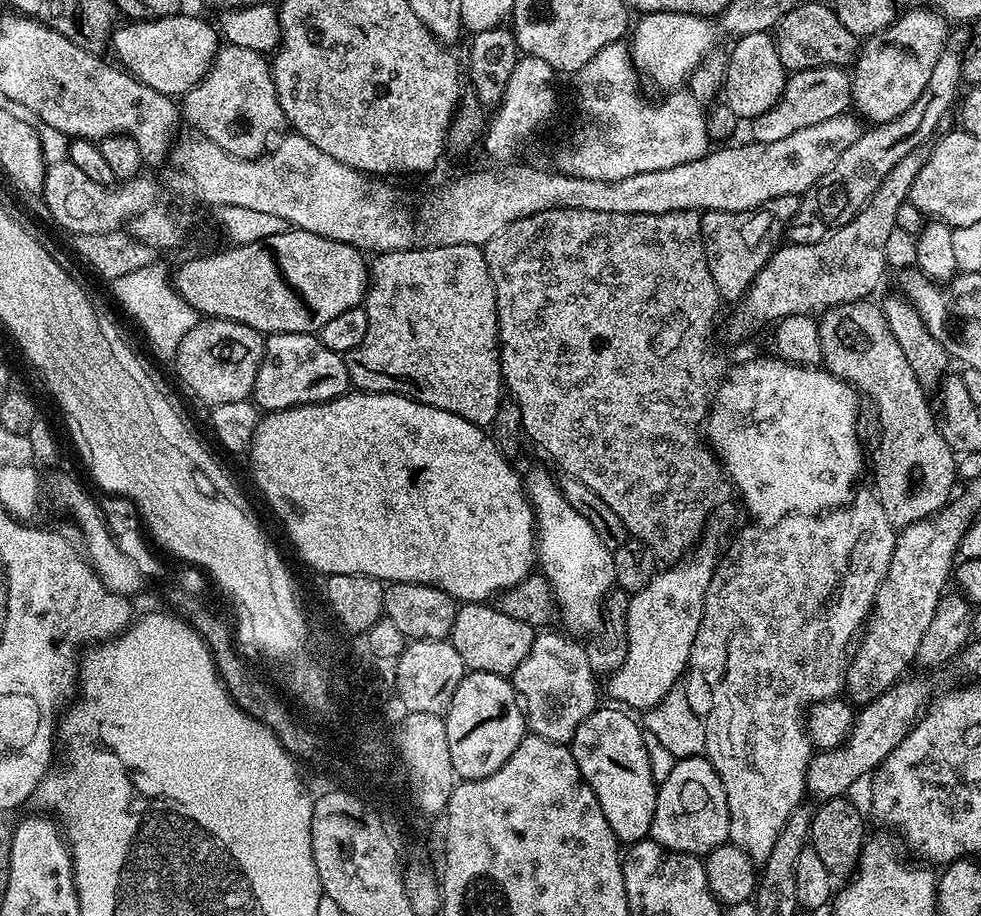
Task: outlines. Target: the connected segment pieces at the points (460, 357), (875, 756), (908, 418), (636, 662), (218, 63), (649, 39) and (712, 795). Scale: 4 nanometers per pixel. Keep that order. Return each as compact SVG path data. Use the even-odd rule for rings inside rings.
M474 244L458 246L413 246L402 248L398 252L382 252L370 264L370 287L362 301L362 307L368 325L366 338L354 350L344 356L344 365L348 371L349 381L362 392L392 392L396 396L405 396L408 400L416 400L419 404L434 406L438 410L446 410L450 414L458 414L458 418L466 418L466 422L481 426L490 426L498 414L502 403L502 377L500 375L500 321L496 315L496 288L486 266L483 247Z
M901 679L859 709L852 731L843 746L820 750L813 755L812 763L808 765L806 788L809 793L816 792L817 801L844 796L847 788L854 787L864 775L867 777L875 773L881 762L894 750L894 746L905 740L908 733L916 727L930 703L933 692L926 681L908 679Z
M869 299L856 300L854 303L837 305L821 313L818 320L820 353L825 369L839 376L857 393L869 398L878 424L878 440L870 452L870 464L874 466L876 497L893 522L902 524L916 520L927 520L948 504L958 482L957 453L941 434L939 419L935 409L930 406L929 395L919 384L898 340L894 338L889 322L879 303Z
M706 544L697 547L687 562L673 563L669 567L672 568L669 572L657 571L655 578L650 582L650 586L646 586L646 590L635 593L629 599L628 653L620 669L607 677L608 692L617 700L613 700L617 705L628 710L652 708L665 694L677 687L678 681L685 675L690 650L694 646L694 638L698 634L698 626L702 622L704 591L710 586L710 580L718 563L718 548L716 552L714 545Z
M233 44L221 47L203 80L184 93L182 116L196 127L193 129L199 135L241 160L263 156L270 141L281 131L279 128L286 124L265 53Z
M649 12L647 14L641 15L639 19L640 21L638 21L637 24L635 21L634 27L630 32L630 51L632 54L632 62L636 65L637 69L643 73L643 75L645 72L645 74L648 75L654 83L661 84L661 86L664 87L664 90L679 89L681 85L683 85L680 83L682 83L683 80L687 78L687 76L689 79L689 77L695 73L696 69L699 68L700 65L703 64L709 56L713 55L715 48L712 47L714 47L716 44L716 28L714 25L712 25L715 23L713 23L713 21L707 16L692 16L688 12Z
M703 755L677 759L672 765L670 774L666 779L659 781L656 789L656 809L650 833L651 839L658 841L663 848L673 848L676 852L707 854L728 840L729 826L730 814L726 806L726 790L714 766Z

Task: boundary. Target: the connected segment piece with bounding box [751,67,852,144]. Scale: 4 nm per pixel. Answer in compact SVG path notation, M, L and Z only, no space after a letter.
M811 68L789 75L780 101L766 114L757 116L751 125L751 139L758 144L790 138L796 130L826 122L828 118L845 115L852 104L852 78L844 68Z

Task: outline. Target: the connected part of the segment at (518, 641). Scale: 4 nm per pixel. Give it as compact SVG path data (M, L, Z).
M485 602L483 604L461 603L457 607L450 639L454 650L458 650L458 655L462 657L465 669L511 677L512 671L520 665L522 658L530 654L536 637L537 633L525 620L510 618L510 614Z

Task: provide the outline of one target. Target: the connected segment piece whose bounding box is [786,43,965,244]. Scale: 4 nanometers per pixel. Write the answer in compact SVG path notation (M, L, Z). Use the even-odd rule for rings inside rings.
M949 43L934 62L934 70L930 74L930 82L926 82L926 90L897 120L891 120L886 124L877 124L869 127L861 133L858 142L834 162L834 166L823 176L815 188L811 189L801 199L798 214L787 225L786 236L794 244L813 244L822 242L826 237L846 226L855 218L863 208L868 205L872 195L877 192L890 170L906 158L915 148L925 147L919 140L918 135L924 132L925 126L933 118L949 111L948 106L956 98L956 91L962 88L962 75L964 73L965 53L960 52L956 44Z

